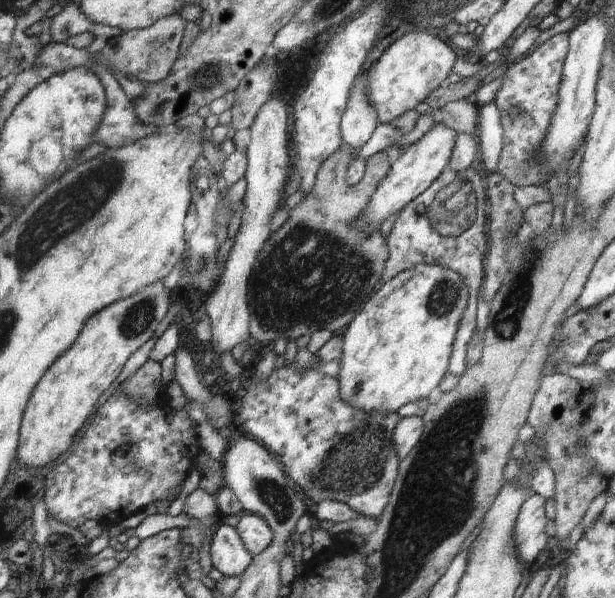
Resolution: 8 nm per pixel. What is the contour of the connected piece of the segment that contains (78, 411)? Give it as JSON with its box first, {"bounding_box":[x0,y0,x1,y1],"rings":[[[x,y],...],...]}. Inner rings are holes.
{"bounding_box":[18,281,170,469],"rings":[[[163,281],[143,287],[134,295],[112,303],[97,312],[98,315],[86,320],[85,326],[72,347],[45,371],[26,405],[22,427],[20,427],[20,443],[18,443],[18,461],[22,465],[38,469],[38,467],[48,465],[51,461],[56,462],[62,459],[68,453],[79,433],[93,418],[94,407],[100,395],[116,381],[116,377],[120,375],[130,355],[136,353],[153,336],[156,327],[164,319],[168,311],[169,292],[170,290],[164,287]]]}

